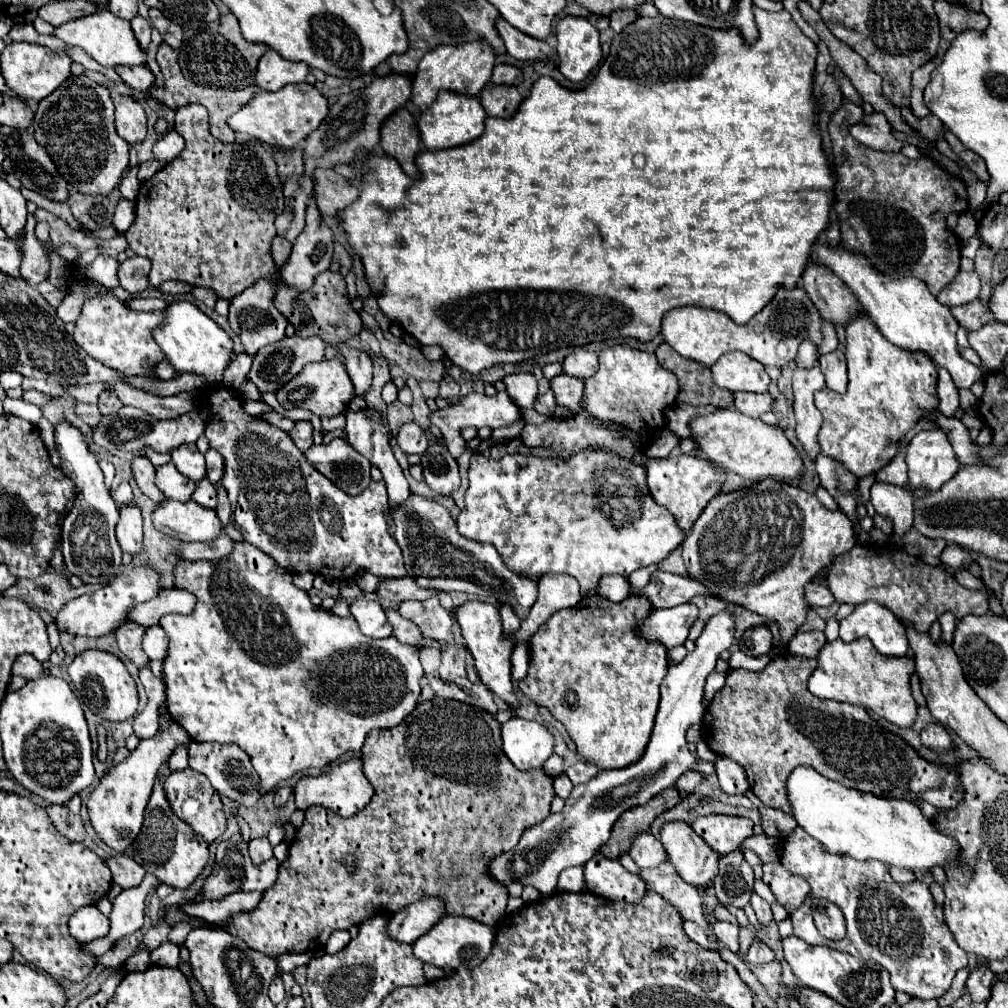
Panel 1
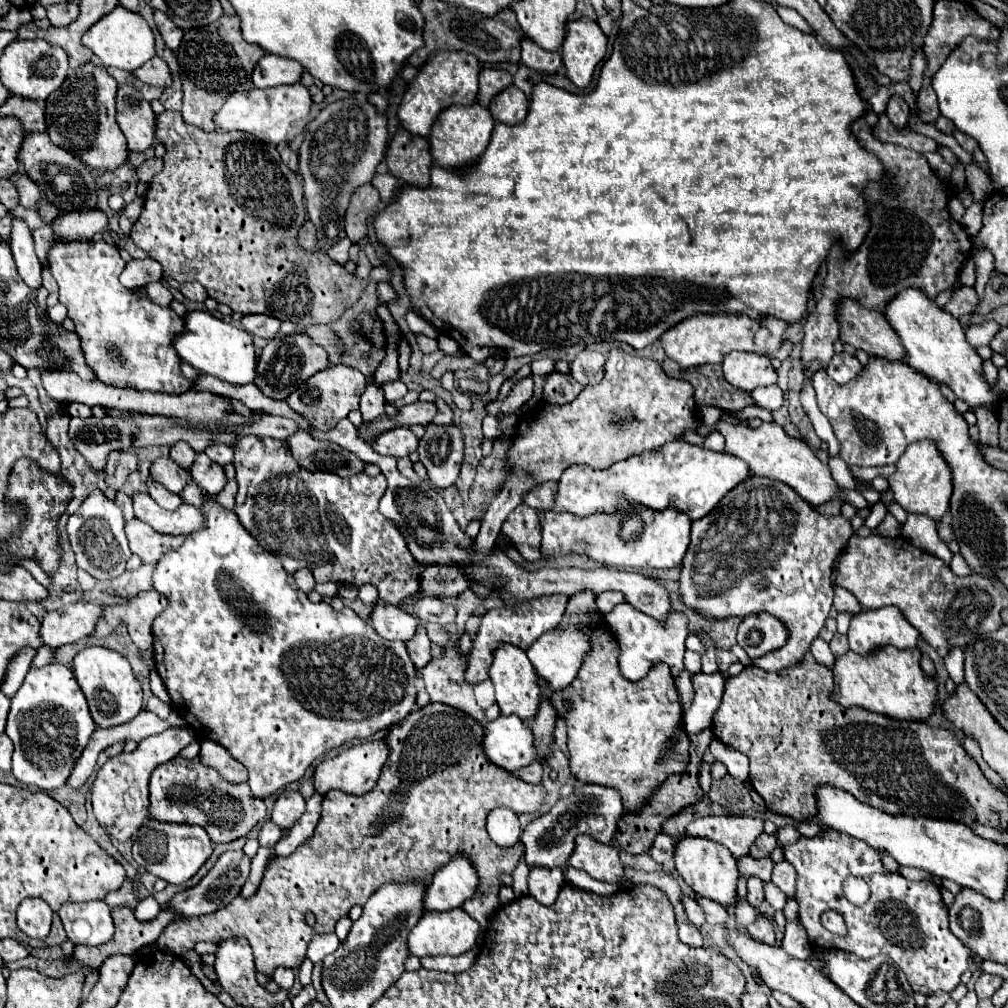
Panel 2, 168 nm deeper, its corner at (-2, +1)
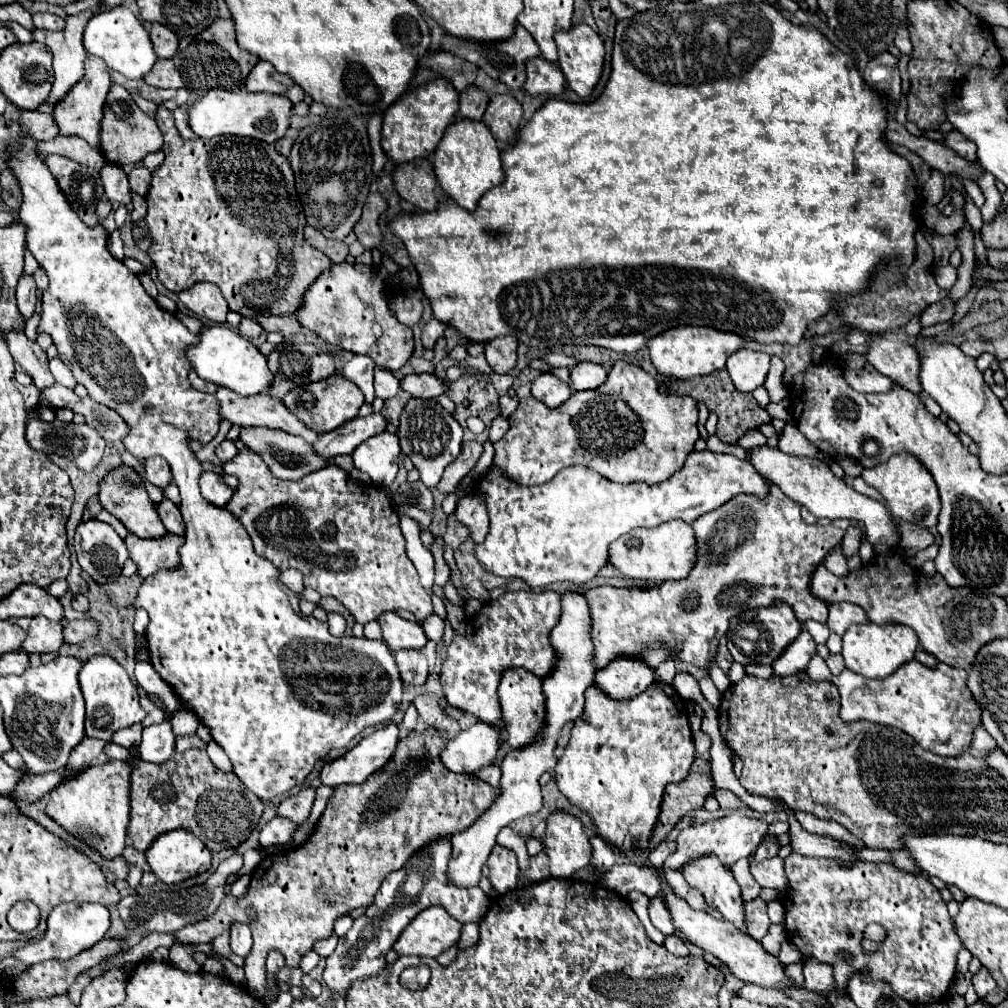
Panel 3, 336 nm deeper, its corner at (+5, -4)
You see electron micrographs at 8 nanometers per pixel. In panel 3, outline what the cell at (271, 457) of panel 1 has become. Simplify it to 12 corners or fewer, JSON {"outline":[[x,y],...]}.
{"outline":[[243,447],[225,509],[359,623],[433,613],[381,487]]}

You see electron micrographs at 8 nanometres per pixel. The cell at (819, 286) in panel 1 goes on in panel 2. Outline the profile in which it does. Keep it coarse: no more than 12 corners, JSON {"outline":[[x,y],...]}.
{"outline":[[854,300],[838,304],[842,342],[904,362],[884,314]]}

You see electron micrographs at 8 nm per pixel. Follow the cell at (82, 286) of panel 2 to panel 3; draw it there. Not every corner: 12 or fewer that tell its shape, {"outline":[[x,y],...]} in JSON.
{"outline":[[35,141],[11,151],[39,333],[163,457],[179,565],[149,663],[259,799],[403,699],[391,649],[305,617],[187,439],[195,343]]}

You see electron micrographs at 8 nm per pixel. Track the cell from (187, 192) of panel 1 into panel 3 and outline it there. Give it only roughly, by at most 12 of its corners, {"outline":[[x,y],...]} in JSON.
{"outline":[[185,141],[133,241],[169,291],[215,283],[241,317],[297,315],[331,267],[303,239],[289,159]]}

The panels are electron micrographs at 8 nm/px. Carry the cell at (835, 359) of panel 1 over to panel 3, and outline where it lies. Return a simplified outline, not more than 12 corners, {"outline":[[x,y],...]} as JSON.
{"outline":[[843,369],[847,385],[859,393],[885,393],[893,381],[879,371]]}

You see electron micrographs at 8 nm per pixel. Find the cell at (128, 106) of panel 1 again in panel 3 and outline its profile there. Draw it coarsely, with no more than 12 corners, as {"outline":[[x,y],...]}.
{"outline":[[111,85],[101,151],[119,167],[163,147],[155,119]]}

